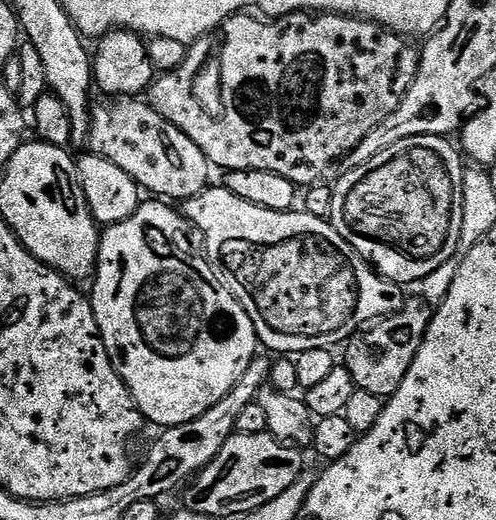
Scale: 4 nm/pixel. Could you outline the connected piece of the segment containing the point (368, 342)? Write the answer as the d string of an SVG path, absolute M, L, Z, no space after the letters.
M409 296L405 299L405 307L399 312L389 314L385 318L379 318L376 322L360 329L352 338L349 339L344 347L345 358L343 365L349 369L353 382L359 390L363 392L375 392L375 396L388 400L394 392L399 388L399 384L403 384L403 380L407 376L407 372L411 368L411 364L415 360L415 356L419 352L419 348L425 339L427 328L433 319L434 303L420 296Z

